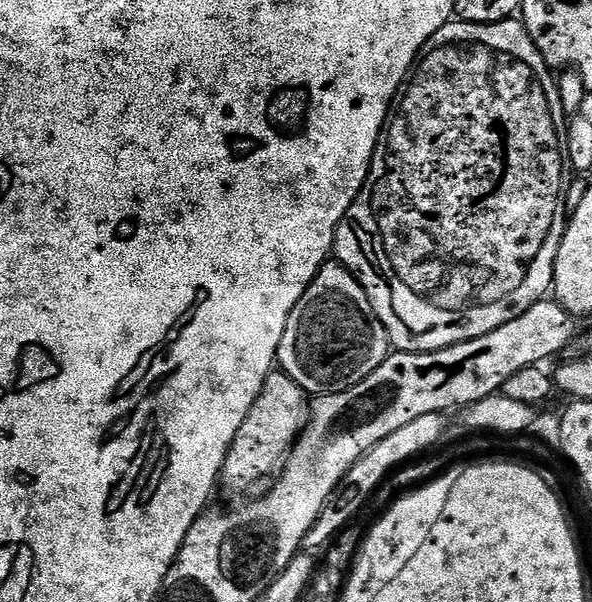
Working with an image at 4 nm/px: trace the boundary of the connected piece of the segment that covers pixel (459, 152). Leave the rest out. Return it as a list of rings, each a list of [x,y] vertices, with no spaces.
[[[513,17],[503,19],[497,23],[466,23],[463,21],[449,21],[445,27],[438,29],[438,33],[434,33],[434,37],[430,37],[430,41],[426,41],[426,45],[417,55],[412,68],[408,70],[408,76],[404,79],[404,84],[396,90],[396,96],[392,99],[392,105],[388,108],[388,117],[384,121],[384,128],[380,131],[380,136],[376,142],[374,149],[374,157],[372,158],[372,167],[368,171],[366,181],[362,185],[362,189],[358,193],[358,197],[350,205],[350,209],[346,213],[346,217],[341,221],[340,226],[336,228],[336,242],[334,244],[334,255],[340,266],[348,270],[352,276],[362,285],[362,289],[366,293],[366,297],[370,301],[370,305],[374,309],[374,313],[378,317],[378,321],[382,321],[382,325],[388,334],[389,344],[397,352],[415,351],[441,351],[447,347],[453,347],[459,343],[465,343],[471,339],[482,337],[486,333],[490,333],[494,329],[498,329],[502,325],[506,325],[510,321],[514,321],[518,317],[522,317],[522,313],[526,313],[526,309],[530,309],[536,303],[541,302],[545,298],[544,294],[552,291],[552,278],[554,277],[554,265],[558,257],[558,249],[560,242],[564,236],[564,229],[568,225],[570,212],[568,210],[568,190],[572,188],[574,182],[574,172],[570,165],[570,153],[566,149],[566,141],[568,140],[568,119],[562,109],[562,97],[558,86],[557,76],[554,74],[553,68],[548,66],[548,62],[544,59],[544,52],[534,40],[533,32],[527,31],[523,22],[519,18]]]

